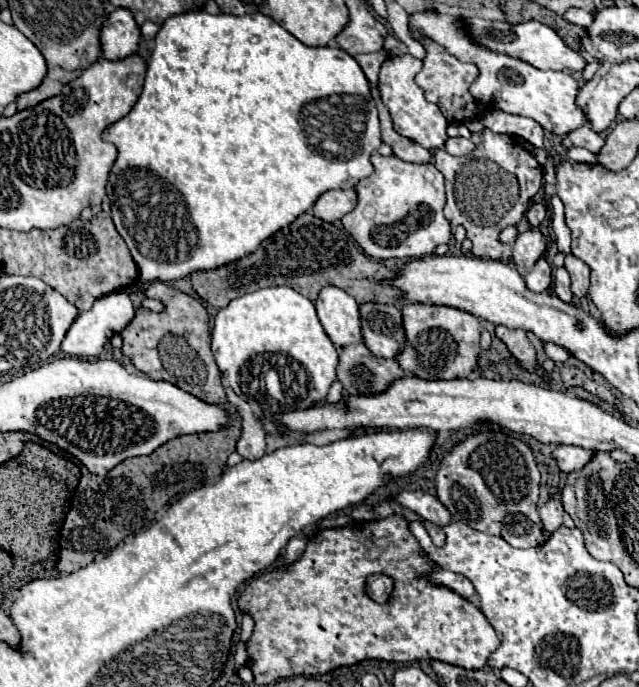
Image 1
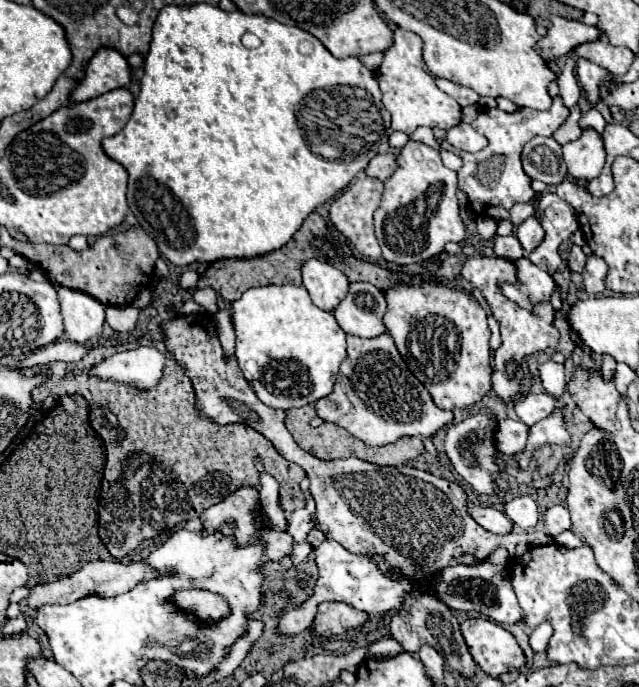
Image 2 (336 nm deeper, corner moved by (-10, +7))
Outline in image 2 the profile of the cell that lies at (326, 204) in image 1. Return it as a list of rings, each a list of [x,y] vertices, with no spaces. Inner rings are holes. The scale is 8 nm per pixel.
[[[378,153],[368,163],[368,175],[376,177],[380,181],[386,181],[396,169],[398,169],[398,163],[396,163],[396,155],[394,153]]]

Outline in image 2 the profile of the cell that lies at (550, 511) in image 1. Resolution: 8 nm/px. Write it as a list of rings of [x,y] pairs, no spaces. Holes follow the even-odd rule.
[[[552,505],[544,515],[544,523],[546,523],[546,533],[550,537],[560,535],[562,531],[570,529],[570,525],[572,525],[570,513],[568,513],[568,509],[564,505]]]

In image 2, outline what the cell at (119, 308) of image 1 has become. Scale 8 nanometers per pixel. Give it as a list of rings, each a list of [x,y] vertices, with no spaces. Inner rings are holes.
[[[56,287],[58,299],[62,305],[64,331],[74,343],[88,343],[92,337],[98,337],[104,327],[104,305],[94,297],[68,289]]]

